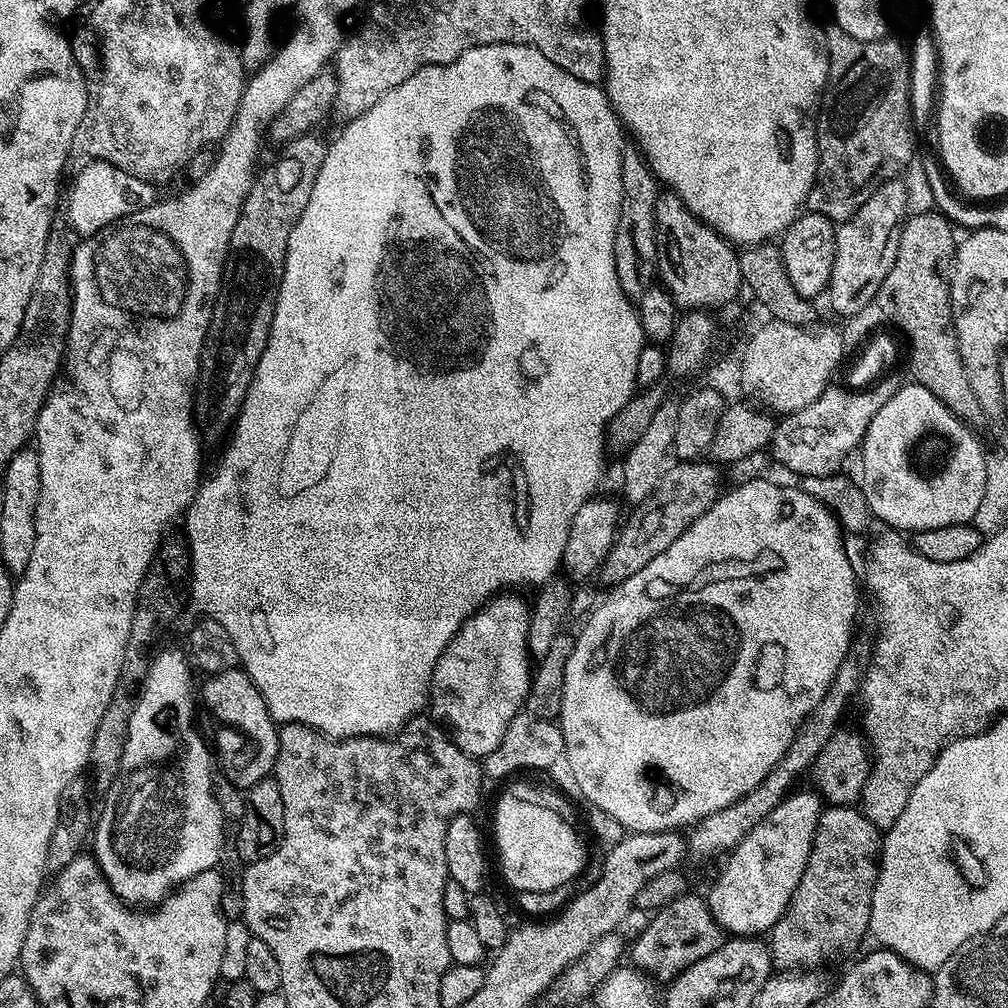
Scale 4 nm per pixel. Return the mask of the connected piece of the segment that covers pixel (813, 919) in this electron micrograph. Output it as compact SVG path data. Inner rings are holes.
M828 806L821 811L812 843L812 853L806 870L782 914L782 918L770 930L772 963L780 970L812 970L823 960L839 954L843 948L856 948L863 936L869 935L868 923L872 909L872 895L880 873L882 832L859 807L838 808Z

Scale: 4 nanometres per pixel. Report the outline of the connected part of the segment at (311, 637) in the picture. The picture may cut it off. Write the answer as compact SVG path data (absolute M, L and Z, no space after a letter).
M487 44L487 45L486 45L486 46L478 46L478 47L477 47L477 48L471 48L471 49L470 49L470 50L466 50L466 51L465 51L465 52L464 52L464 53L462 53L462 54L461 54L461 56L460 56L460 57L458 57L458 58L457 58L457 60L455 60L455 61L454 61L454 62L450 62L450 63L449 63L449 64L431 64L431 65L430 65L430 66L426 66L426 67L425 67L425 68L419 68L419 69L418 69L418 70L417 70L417 72L416 72L416 73L415 73L415 74L414 74L414 75L412 75L412 76L411 76L411 77L410 77L410 78L406 78L406 82L402 82L402 86L394 86L394 90L390 90L390 91L389 91L389 92L387 92L387 94L385 94L385 96L383 96L383 97L382 97L382 98L378 98L378 102L374 102L374 106L370 106L370 110L366 110L366 111L365 111L365 112L364 112L364 113L363 113L363 114L362 114L362 115L361 115L361 116L353 116L353 117L351 117L351 119L349 119L349 120L348 120L348 121L347 121L347 123L345 123L345 124L348 124L348 125L346 125L346 126L345 126L345 128L344 128L344 129L342 129L342 130L341 130L341 132L340 132L340 137L338 137L338 138L337 138L337 140L336 140L336 141L334 141L334 142L332 142L332 141L331 141L331 143L329 143L329 144L328 144L328 145L327 145L327 152L326 152L326 154L325 154L325 158L324 158L324 161L323 161L323 162L322 162L322 166L321 166L321 167L320 167L320 169L319 169L319 170L318 170L318 178L317 178L317 179L316 179L316 181L315 181L315 182L314 182L314 190L313 190L313 191L312 191L312 193L311 193L311 194L310 194L310 202L306 202L306 210L302 210L302 218L298 218L298 222L297 222L297 223L296 223L296 225L295 225L295 226L294 226L294 230L290 230L290 242L289 242L289 243L288 243L288 245L287 245L287 246L286 246L286 260L285 260L285 262L284 262L284 273L283 273L283 274L282 274L282 278L281 278L281 279L280 279L280 286L279 286L279 288L277 288L277 290L276 290L276 305L275 305L275 306L274 306L274 310L273 310L273 311L272 311L272 325L271 325L271 326L270 326L270 332L269 332L269 334L268 334L268 341L267 341L267 342L266 342L266 344L265 344L265 346L264 346L264 349L263 349L263 350L262 350L262 356L261 356L261 358L260 358L260 361L259 361L259 362L258 362L258 364L257 364L257 366L256 366L256 373L254 373L254 375L253 375L253 376L252 376L252 381L251 381L251 382L250 382L250 386L249 386L249 387L248 387L248 389L247 389L247 390L246 390L246 396L245 396L245 398L244 398L244 401L243 401L243 402L242 402L242 404L241 404L241 406L240 406L240 412L239 412L239 414L237 414L237 415L236 415L236 419L235 419L235 421L234 421L234 423L233 423L233 425L232 425L232 427L231 427L231 429L230 429L230 435L229 435L229 436L228 436L228 437L227 437L227 440L228 440L228 439L229 439L229 440L228 440L228 445L226 445L226 446L225 446L225 448L224 448L224 453L222 453L222 454L221 454L221 456L220 456L220 461L218 461L218 462L217 462L217 464L216 464L216 469L214 469L214 470L213 470L213 472L212 472L212 473L210 473L210 474L209 474L209 476L208 476L208 473L207 473L207 475L205 475L205 476L204 476L204 477L203 477L203 479L201 479L201 481L200 481L200 486L199 486L199 488L197 488L197 490L196 490L196 497L195 497L195 498L193 498L193 499L192 499L192 501L191 501L191 502L190 502L190 506L189 506L189 507L188 507L188 511L187 511L187 512L185 512L185 513L184 513L184 515L183 515L183 517L182 517L182 525L183 525L183 524L184 524L184 532L185 532L185 534L186 534L186 535L188 535L188 537L186 537L186 543L187 543L187 546L188 546L188 562L189 562L189 565L190 565L190 585L191 585L191 584L192 584L192 600L193 600L193 602L194 602L194 603L196 603L196 604L197 604L197 606L198 606L198 607L200 607L200 613L199 613L199 615L200 615L200 616L201 616L201 617L204 617L204 618L207 618L207 619L209 619L209 620L213 620L213 621L214 621L214 622L218 622L218 626L222 626L222 630L226 630L226 634L230 634L230 642L234 642L234 650L235 650L235 651L236 651L236 658L237 658L237 661L238 661L238 664L239 664L239 667L240 667L240 668L241 668L241 669L242 669L242 670L243 670L243 672L245 672L245 673L246 673L246 675L247 675L247 676L248 676L248 677L249 677L249 678L250 678L250 679L251 679L251 680L252 680L252 681L253 681L253 682L254 682L254 686L255 686L255 687L256 687L256 688L258 688L258 689L260 689L260 693L261 693L261 694L262 694L262 698L263 698L263 699L264 699L264 700L265 700L265 701L266 701L266 703L268 703L268 712L269 712L269 714L270 714L270 715L271 715L271 716L272 716L272 719L273 719L273 721L275 721L275 723L276 723L276 724L277 724L277 725L280 725L280 726L283 726L283 725L285 725L285 724L295 724L295 723L297 723L297 722L303 722L303 724L304 724L304 725L305 725L305 726L306 726L306 727L307 727L307 728L314 728L314 729L317 729L317 730L318 730L318 731L320 731L320 732L321 732L321 733L322 733L322 734L323 734L323 736L330 736L330 737L332 737L332 739L334 739L334 740L349 740L349 739L350 739L350 738L354 738L354 737L355 737L355 736L378 736L378 737L381 737L381 738L387 738L387 737L389 737L389 736L391 736L391 735L393 735L393 733L394 733L394 734L395 734L395 733L397 733L397 732L399 732L399 731L401 731L401 729L403 729L403 727L404 727L404 725L405 725L405 723L406 723L406 722L407 722L407 721L409 721L409 720L411 720L411 719L413 719L413 716L414 716L414 714L416 714L416 713L419 713L419 712L416 712L416 711L418 711L418 710L419 710L419 708L420 708L420 704L424 704L424 705L427 705L427 704L428 704L428 703L429 703L429 700L430 700L430 673L432 673L432 671L433 671L433 670L434 670L434 666L435 666L435 665L436 665L436 663L437 663L437 662L438 662L438 658L439 658L439 657L440 657L440 655L441 655L441 654L442 654L442 653L444 653L444 651L445 651L445 650L446 650L446 646L447 646L447 645L448 645L448 644L449 644L449 643L450 643L450 641L451 641L451 640L452 640L452 639L453 639L453 638L454 638L454 634L458 634L458 630L459 630L459 629L460 629L460 627L461 627L461 626L463 626L463 624L464 624L464 623L465 623L465 622L466 622L466 621L467 621L467 620L468 620L468 619L470 619L470 618L471 618L471 616L473 616L473 615L474 615L474 614L475 614L475 612L477 612L477 611L478 611L478 609L479 609L479 608L480 608L480 605L481 605L481 604L486 604L486 603L488 603L488 601L489 601L489 600L491 600L491 599L492 599L492 597L493 597L493 596L495 596L495 595L497 595L497 594L500 594L500 593L503 593L503 592L504 592L504 591L505 591L505 590L524 590L524 589L520 589L520 588L529 588L529 590L532 590L532 589L535 589L535 588L536 588L536 587L537 587L537 586L539 586L539 585L542 585L542 584L545 584L545 582L547 582L547 580L551 580L551 579L552 579L552 577L553 577L553 576L555 576L555 575L557 575L557 572L558 572L558 569L559 569L559 568L560 568L560 567L561 567L561 562L560 562L560 559L561 559L561 558L562 558L562 554L563 554L563 553L564 553L564 551L565 551L565 550L566 550L566 534L570 534L570 522L571 522L571 521L572 521L572 519L573 519L573 518L574 518L574 514L578 514L578 506L582 506L582 502L586 502L586 501L587 501L587 500L590 500L590 499L592 499L592 497L593 497L593 496L595 496L595 495L597 495L597 492L598 492L598 489L599 489L599 488L596 488L596 487L598 487L598 486L599 486L599 484L600 484L600 479L602 479L602 478L603 478L603 476L604 476L604 448L605 448L605 449L606 449L606 437L607 437L607 434L608 434L608 424L609 424L609 422L611 422L611 421L612 421L612 419L613 419L613 418L614 418L614 417L616 417L616 416L617 416L617 414L618 414L618 413L620 413L620 411L621 411L621 410L622 410L622 406L626 406L626 402L630 402L630 398L631 398L631 397L632 397L632 396L634 396L634 395L636 395L636 393L637 393L637 391L638 391L638 385L637 385L637 383L636 383L636 375L637 375L637 374L638 374L638 354L642 354L642 350L643 350L643 349L644 349L644 346L645 346L645 343L646 343L646 341L645 341L645 338L644 338L644 331L643 331L643 330L642 330L642 322L641 322L641 321L640 321L640 313L639 313L639 311L638 311L638 308L637 308L637 305L636 305L636 304L635 304L635 303L633 303L633 301L631 301L631 300L629 300L629 299L628 299L628 296L627 296L627 294L625 294L625 292L624 292L624 291L623 291L623 290L622 290L622 286L620 286L620 285L619 285L619 284L618 284L618 270L617 270L617 269L616 269L616 267L615 267L615 266L614 266L614 230L618 230L618 210L622 210L622 158L623 158L623 157L624 157L624 150L625 150L625 147L626 147L626 141L624 141L624 136L625 136L625 140L626 140L626 132L625 132L625 129L624 129L624 128L623 128L623 127L622 127L622 125L621 125L621 123L620 123L620 119L619 119L619 118L617 118L617 117L616 117L616 112L615 112L615 110L614 110L614 109L612 109L612 104L611 104L611 103L610 103L610 101L608 101L608 94L607 94L607 91L605 91L605 89L604 89L604 88L603 88L603 87L601 87L601 85L600 85L600 84L591 84L591 83L590 83L590 82L582 82L582 78L574 78L574 74L570 74L570 73L569 73L569 72L567 72L567 71L566 71L566 70L562 70L562 66L558 66L558 65L557 65L557 64L555 64L555 63L554 63L554 62L550 62L550 58L546 58L546 54L542 54L542 50L538 50L538 49L537 49L537 48L534 48L534 47L532 47L532 45L531 45L531 44Z

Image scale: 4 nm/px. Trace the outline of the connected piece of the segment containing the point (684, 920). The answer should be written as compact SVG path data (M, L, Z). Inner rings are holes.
M688 892L649 917L649 924L630 948L630 958L635 967L648 973L657 981L670 982L688 965L706 958L724 944L726 934L720 922L709 910L707 901L694 892Z

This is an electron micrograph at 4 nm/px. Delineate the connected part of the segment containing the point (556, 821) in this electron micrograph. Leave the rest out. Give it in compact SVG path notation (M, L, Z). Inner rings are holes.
M504 794L496 804L496 848L500 851L500 872L504 875L505 882L516 892L553 892L558 886L580 875L586 867L586 855L584 856L584 844L576 830L554 810L546 810L543 806L522 802L511 794Z

